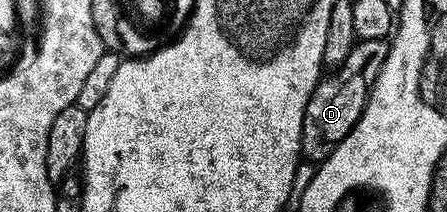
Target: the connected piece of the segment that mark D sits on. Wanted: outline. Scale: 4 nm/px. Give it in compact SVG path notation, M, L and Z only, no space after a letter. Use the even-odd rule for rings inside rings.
M361 40L352 49L342 62L340 68L331 74L325 75L312 91L310 102L306 102L306 114L302 118L302 138L300 150L305 161L319 162L329 154L354 130L358 118L364 113L368 101L368 94L372 83L378 78L382 66L386 62L389 41Z

